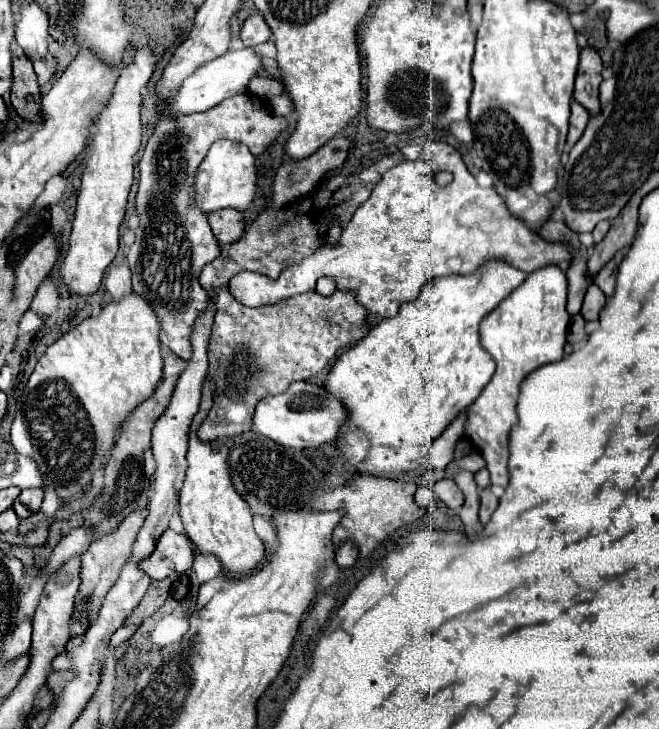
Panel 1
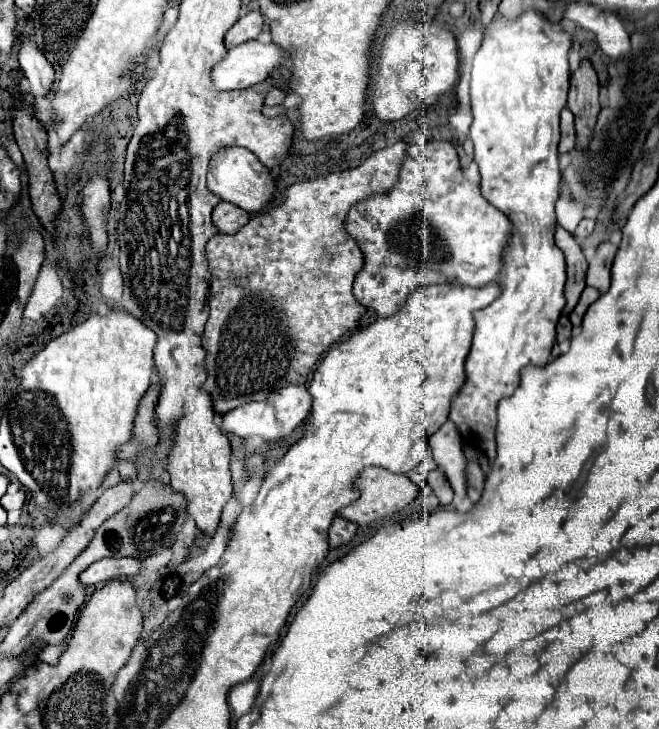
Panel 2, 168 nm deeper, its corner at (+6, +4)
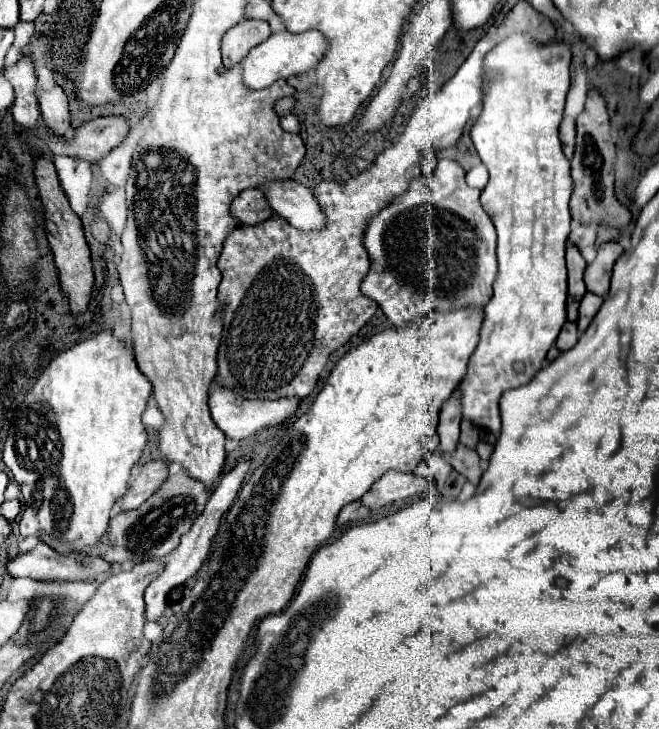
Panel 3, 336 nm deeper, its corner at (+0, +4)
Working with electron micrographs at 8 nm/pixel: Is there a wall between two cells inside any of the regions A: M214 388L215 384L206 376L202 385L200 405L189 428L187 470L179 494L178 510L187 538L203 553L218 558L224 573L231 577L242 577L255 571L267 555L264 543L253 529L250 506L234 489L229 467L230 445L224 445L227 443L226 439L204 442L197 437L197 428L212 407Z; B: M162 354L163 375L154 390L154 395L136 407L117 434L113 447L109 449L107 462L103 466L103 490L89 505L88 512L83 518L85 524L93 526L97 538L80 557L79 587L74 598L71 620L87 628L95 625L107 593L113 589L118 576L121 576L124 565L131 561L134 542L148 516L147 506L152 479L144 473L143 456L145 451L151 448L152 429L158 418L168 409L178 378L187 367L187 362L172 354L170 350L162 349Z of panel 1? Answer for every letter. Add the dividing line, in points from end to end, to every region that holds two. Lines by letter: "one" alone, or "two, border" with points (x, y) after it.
A: one
B: two, border (146, 506), (136, 508), (127, 514), (112, 531), (97, 536)

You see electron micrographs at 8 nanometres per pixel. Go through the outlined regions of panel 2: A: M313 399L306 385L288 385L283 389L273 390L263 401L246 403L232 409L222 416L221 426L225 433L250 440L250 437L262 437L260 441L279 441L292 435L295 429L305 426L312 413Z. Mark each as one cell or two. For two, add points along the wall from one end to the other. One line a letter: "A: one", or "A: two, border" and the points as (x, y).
A: one

